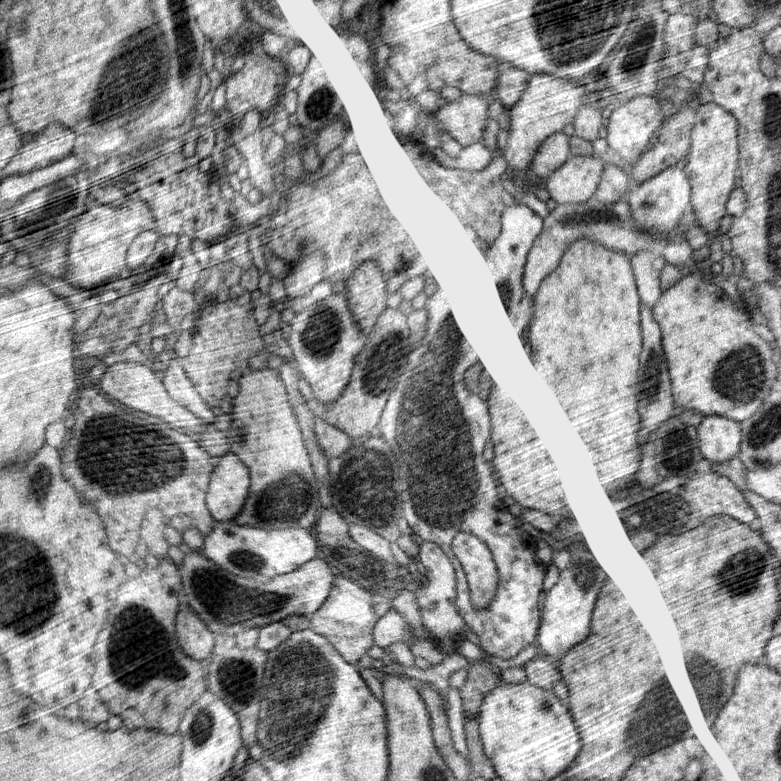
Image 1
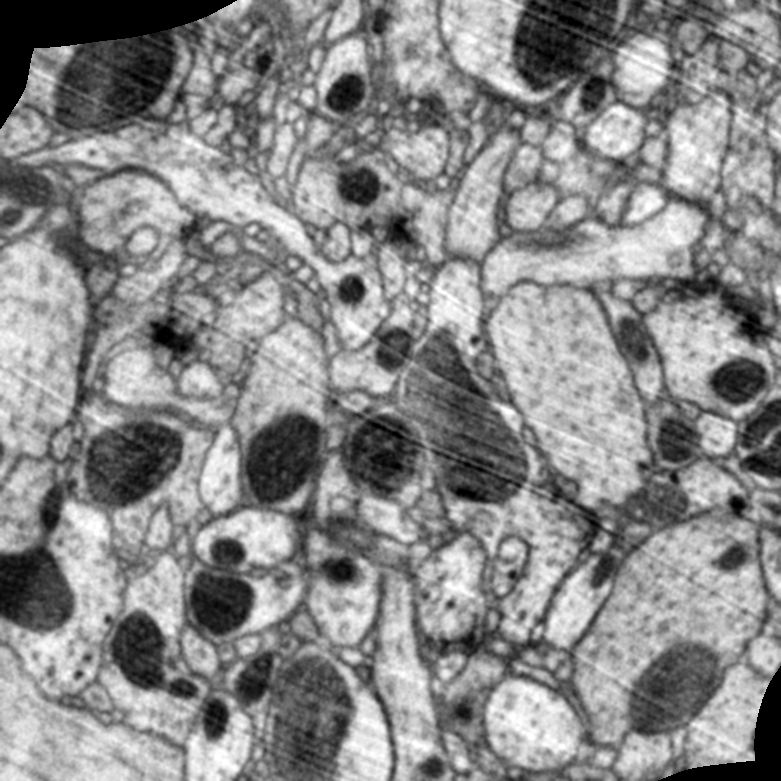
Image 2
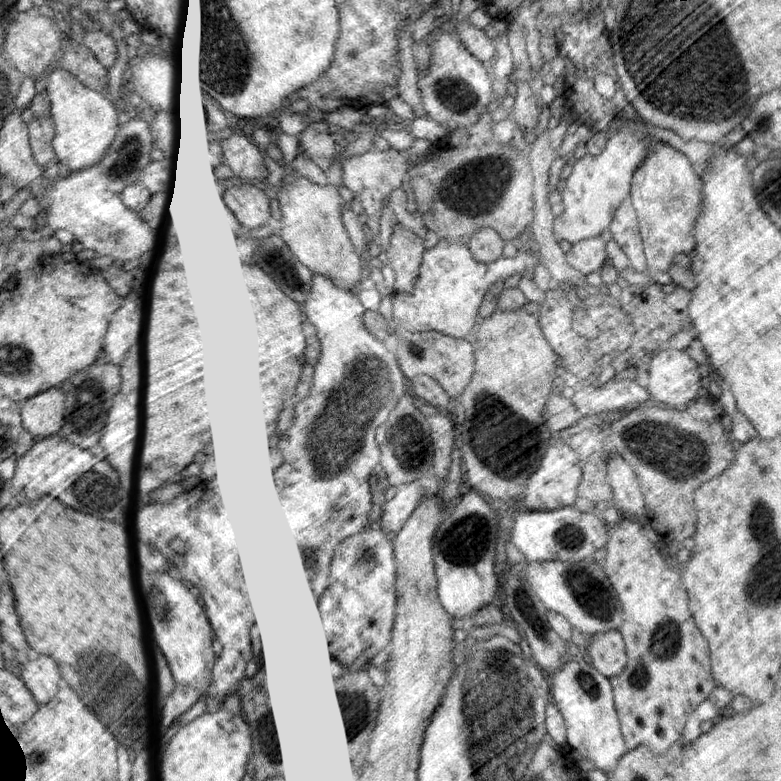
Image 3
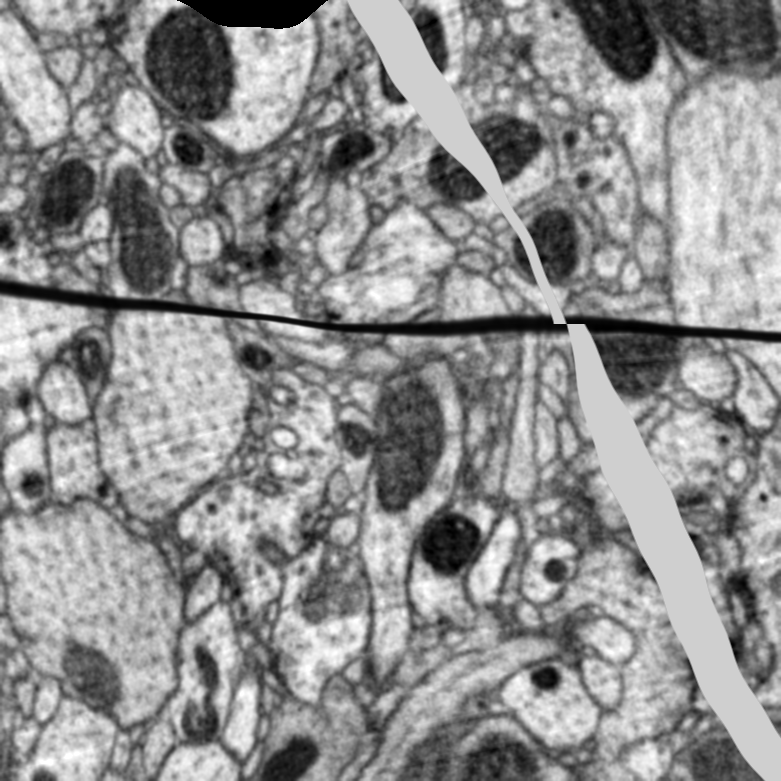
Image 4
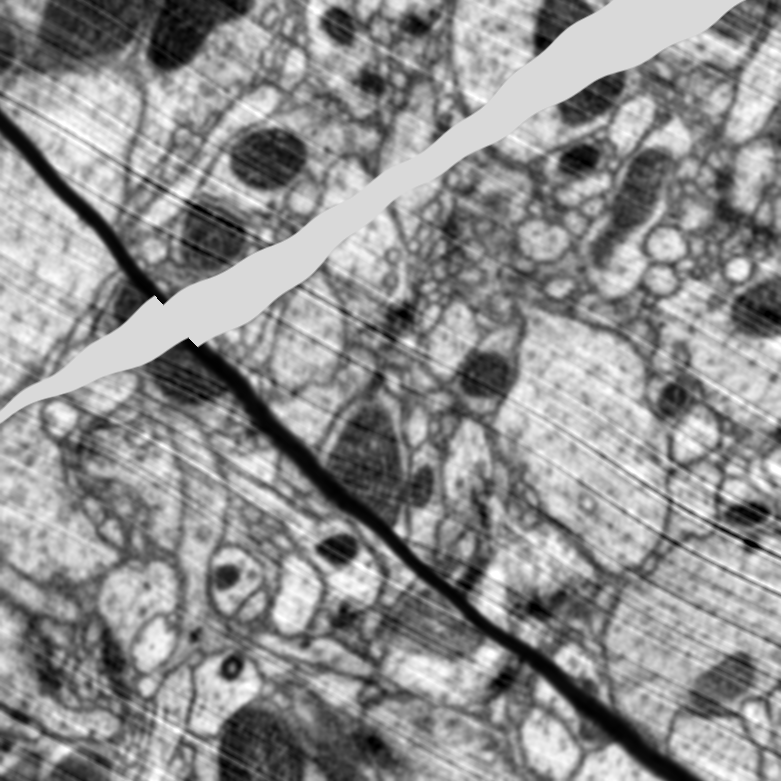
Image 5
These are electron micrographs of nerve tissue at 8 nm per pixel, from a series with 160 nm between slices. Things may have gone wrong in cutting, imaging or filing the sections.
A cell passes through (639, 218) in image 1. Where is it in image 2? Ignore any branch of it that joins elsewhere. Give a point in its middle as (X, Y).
(643, 203)

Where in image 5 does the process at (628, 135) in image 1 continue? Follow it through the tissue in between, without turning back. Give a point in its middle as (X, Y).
(633, 118)

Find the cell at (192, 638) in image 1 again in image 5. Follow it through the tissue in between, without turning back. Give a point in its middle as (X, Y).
(171, 705)

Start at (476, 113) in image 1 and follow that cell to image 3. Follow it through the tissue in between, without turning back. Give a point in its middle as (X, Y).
(369, 178)

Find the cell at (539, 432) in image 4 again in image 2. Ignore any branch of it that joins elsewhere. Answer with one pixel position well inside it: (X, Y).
(194, 381)

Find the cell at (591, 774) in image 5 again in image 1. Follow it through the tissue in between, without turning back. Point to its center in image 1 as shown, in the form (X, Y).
(526, 734)

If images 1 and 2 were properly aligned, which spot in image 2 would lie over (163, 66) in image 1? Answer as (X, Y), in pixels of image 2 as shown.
(155, 66)

